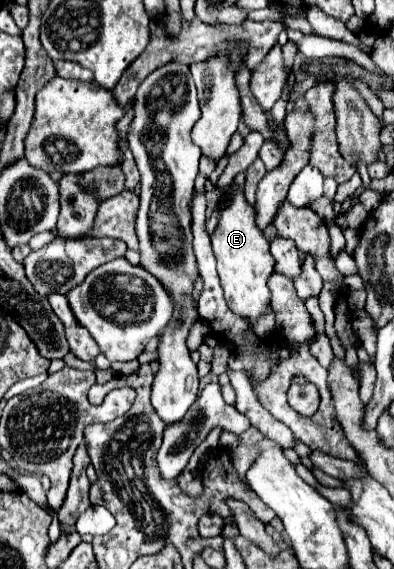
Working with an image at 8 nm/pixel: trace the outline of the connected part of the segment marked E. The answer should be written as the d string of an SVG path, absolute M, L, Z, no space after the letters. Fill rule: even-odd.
M240 190L234 196L230 196L230 200L224 202L218 228L212 236L212 248L218 260L218 276L224 288L226 302L232 308L232 312L242 316L250 326L270 310L268 278L274 272L274 264L276 264L276 272L290 278L296 278L300 274L300 264L302 264L298 248L292 240L276 236L272 242L268 242L254 220L256 220L254 210L246 202L244 192Z

